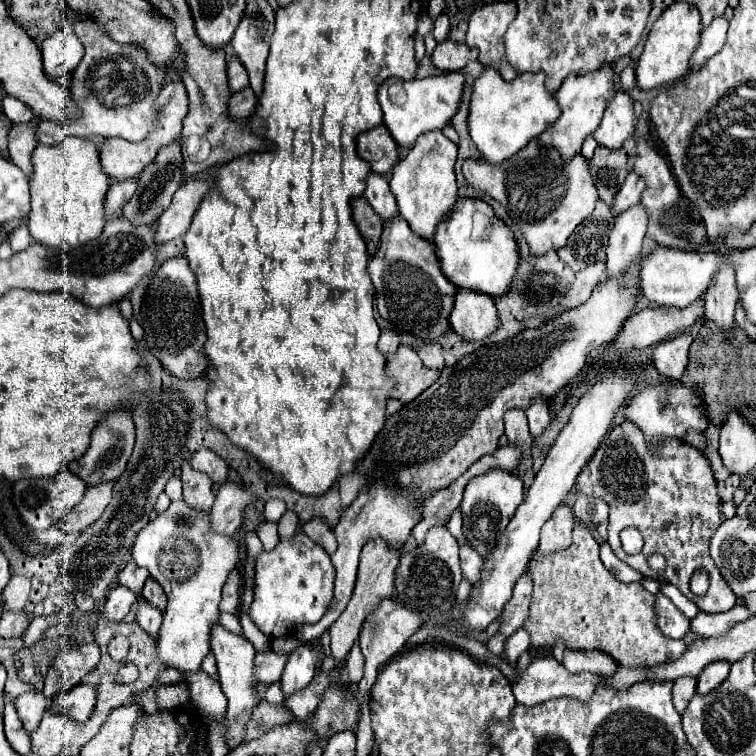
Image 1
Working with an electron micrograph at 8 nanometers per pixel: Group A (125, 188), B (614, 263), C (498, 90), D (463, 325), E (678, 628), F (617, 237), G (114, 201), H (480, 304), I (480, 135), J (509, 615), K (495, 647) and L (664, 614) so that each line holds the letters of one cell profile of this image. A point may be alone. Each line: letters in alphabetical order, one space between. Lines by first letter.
A G
B F
C I
D H
E L
J
K

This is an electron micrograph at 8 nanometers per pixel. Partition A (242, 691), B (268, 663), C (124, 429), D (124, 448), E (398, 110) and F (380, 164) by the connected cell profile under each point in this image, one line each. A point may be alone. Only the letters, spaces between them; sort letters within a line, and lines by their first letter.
A
B
C D
E
F

